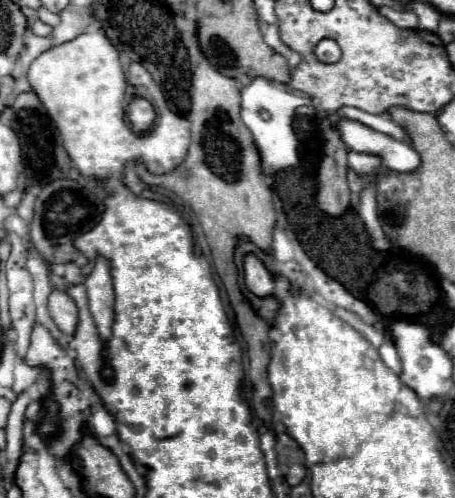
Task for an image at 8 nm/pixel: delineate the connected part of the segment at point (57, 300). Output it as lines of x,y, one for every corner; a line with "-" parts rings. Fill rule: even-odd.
55,289
49,295
49,313
51,313
53,321
57,323
57,327
63,333
67,333
67,335
75,333
75,327
77,327
77,305
65,291

